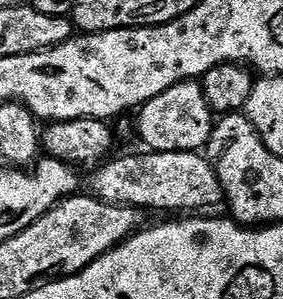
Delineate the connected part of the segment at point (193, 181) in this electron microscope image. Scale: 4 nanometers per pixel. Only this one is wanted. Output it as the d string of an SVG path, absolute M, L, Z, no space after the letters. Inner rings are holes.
M190 149L159 152L145 150L143 154L127 154L108 159L95 174L94 191L109 203L129 204L143 210L205 210L224 201L221 179L216 165L206 155Z

